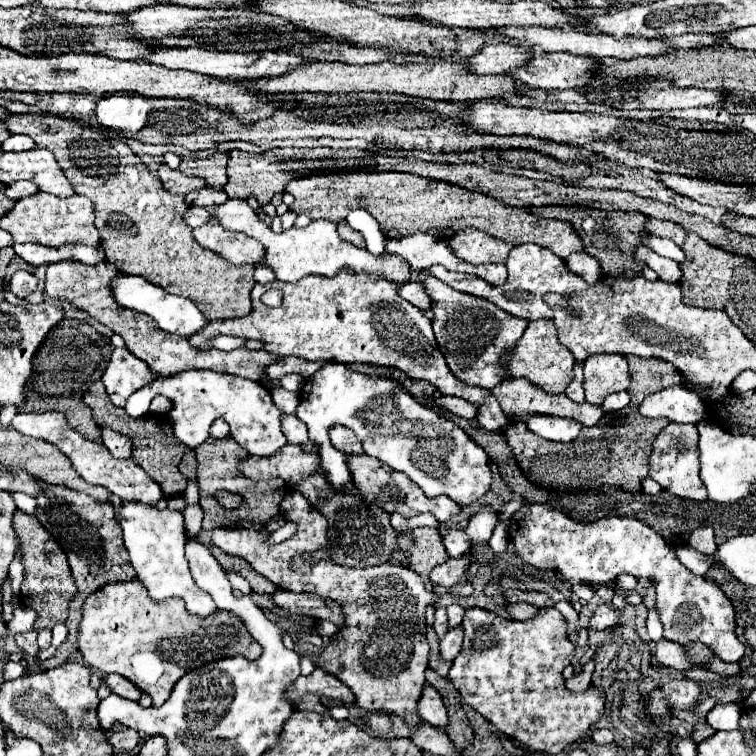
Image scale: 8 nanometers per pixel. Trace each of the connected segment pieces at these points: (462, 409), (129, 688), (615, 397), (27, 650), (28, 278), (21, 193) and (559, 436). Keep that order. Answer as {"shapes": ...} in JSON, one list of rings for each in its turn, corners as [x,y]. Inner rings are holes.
{"shapes":[[[[440,396],[434,400],[434,404],[438,404],[440,408],[456,414],[456,416],[462,416],[462,418],[468,418],[472,420],[476,416],[476,404],[464,400],[464,398],[452,398],[452,396]]],[[[106,674],[106,676],[104,676],[104,682],[112,688],[114,694],[118,694],[118,696],[122,696],[122,698],[128,698],[128,700],[140,700],[140,696],[142,696],[140,688],[128,684],[128,680],[124,680],[124,676]]],[[[628,392],[610,394],[610,396],[606,396],[604,402],[602,402],[602,410],[604,410],[604,412],[616,412],[616,410],[622,410],[628,402],[630,402]]],[[[30,630],[30,632],[26,632],[26,634],[18,634],[18,636],[14,636],[16,638],[16,644],[20,646],[20,650],[26,654],[26,656],[30,656],[30,658],[36,658],[36,654],[38,654],[38,644],[36,644],[36,630]]],[[[18,270],[10,278],[10,292],[14,292],[18,298],[26,298],[38,288],[38,278],[26,270]]],[[[14,182],[6,188],[6,196],[12,200],[20,200],[20,198],[36,194],[36,192],[38,192],[38,186],[34,182]]],[[[530,416],[526,420],[526,426],[536,432],[538,436],[554,442],[568,442],[574,440],[582,428],[578,420],[570,418],[558,418],[558,416]]]]}

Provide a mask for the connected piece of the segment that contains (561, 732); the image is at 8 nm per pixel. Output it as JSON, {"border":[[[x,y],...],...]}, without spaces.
{"border":[[[470,608],[462,620],[464,642],[462,652],[456,656],[450,668],[450,682],[460,692],[462,700],[480,712],[488,722],[492,722],[502,734],[522,742],[532,750],[542,750],[546,754],[558,754],[568,744],[584,740],[592,726],[606,714],[606,694],[604,688],[591,684],[584,692],[566,690],[566,680],[562,670],[572,662],[572,644],[566,636],[566,624],[561,613],[553,608],[541,608],[528,622],[506,620],[494,612],[482,608]]]}

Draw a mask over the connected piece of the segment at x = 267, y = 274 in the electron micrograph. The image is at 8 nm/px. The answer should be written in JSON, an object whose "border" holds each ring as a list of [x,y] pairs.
{"border":[[[258,266],[254,271],[254,280],[261,284],[267,284],[276,280],[272,269],[265,266]]]}

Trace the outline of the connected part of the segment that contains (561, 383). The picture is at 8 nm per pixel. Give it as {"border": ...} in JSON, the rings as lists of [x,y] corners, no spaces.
{"border":[[[536,320],[536,322],[528,324],[528,328],[524,330],[524,336],[516,344],[516,350],[514,350],[508,366],[510,366],[510,376],[526,378],[526,380],[534,382],[536,386],[540,386],[542,390],[552,392],[552,394],[564,392],[570,386],[570,382],[574,380],[574,372],[572,372],[574,356],[560,344],[552,320]]]}

